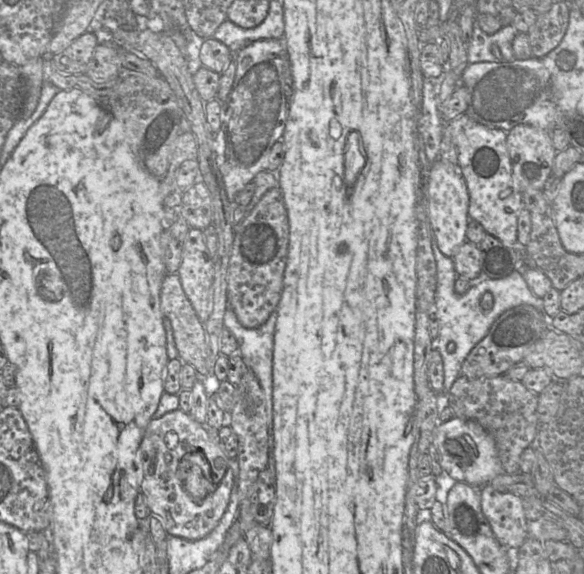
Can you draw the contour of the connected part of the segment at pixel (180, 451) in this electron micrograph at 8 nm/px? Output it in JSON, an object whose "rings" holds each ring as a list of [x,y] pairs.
{"rings":[[[180,409],[153,418],[147,425],[141,443],[142,481],[140,492],[145,501],[165,528],[168,536],[188,540],[206,537],[219,523],[230,501],[235,476],[230,467],[230,457],[219,440],[218,430],[206,423],[198,423]]]}

